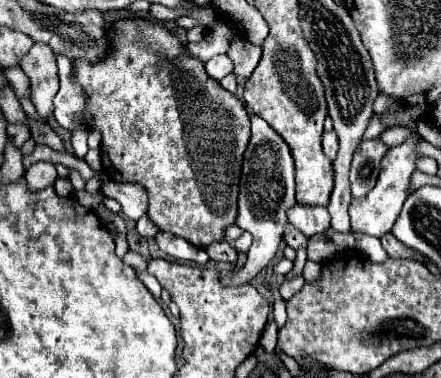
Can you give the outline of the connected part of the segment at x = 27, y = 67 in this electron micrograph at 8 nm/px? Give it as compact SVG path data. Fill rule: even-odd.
M36 42L32 50L26 54L26 58L22 58L22 70L32 82L32 104L36 106L40 116L50 118L54 114L52 98L58 90L56 54L50 50L50 46Z

